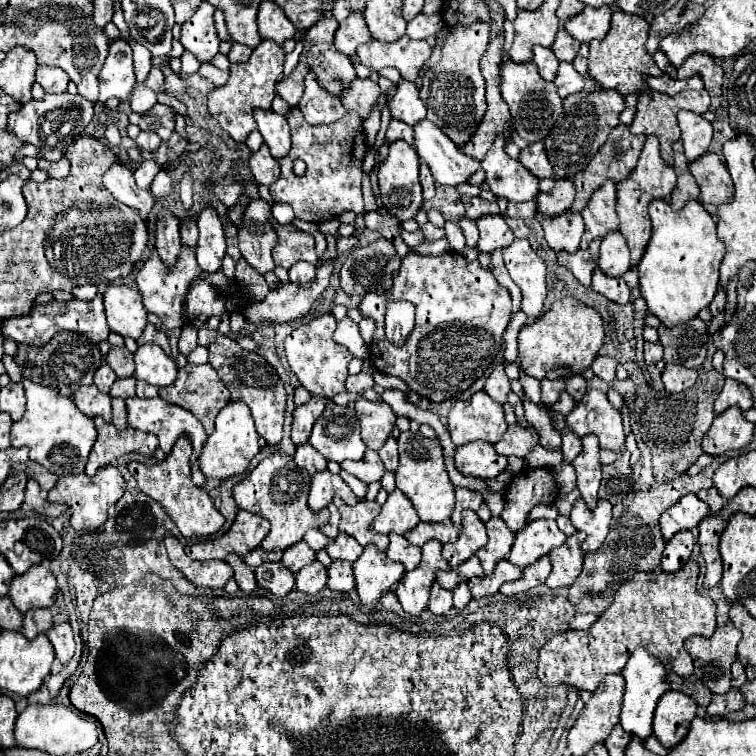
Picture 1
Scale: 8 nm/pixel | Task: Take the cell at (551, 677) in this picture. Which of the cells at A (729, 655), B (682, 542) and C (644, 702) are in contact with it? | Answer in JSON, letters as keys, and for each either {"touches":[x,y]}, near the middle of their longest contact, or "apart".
{"A":{"touches":[689,653]},"B":{"touches":[675,570]},"C":{"touches":[649,653]}}

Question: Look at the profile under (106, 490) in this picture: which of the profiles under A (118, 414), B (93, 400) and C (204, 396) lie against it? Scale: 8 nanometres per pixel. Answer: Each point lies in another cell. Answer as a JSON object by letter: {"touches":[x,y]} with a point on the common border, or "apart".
{"A":"apart","B":"apart","C":"apart"}

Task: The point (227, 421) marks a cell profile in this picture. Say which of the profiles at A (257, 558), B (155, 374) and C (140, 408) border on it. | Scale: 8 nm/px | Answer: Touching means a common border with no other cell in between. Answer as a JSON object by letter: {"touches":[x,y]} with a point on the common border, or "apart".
{"A":"apart","B":"apart","C":{"touches":[203,447]}}

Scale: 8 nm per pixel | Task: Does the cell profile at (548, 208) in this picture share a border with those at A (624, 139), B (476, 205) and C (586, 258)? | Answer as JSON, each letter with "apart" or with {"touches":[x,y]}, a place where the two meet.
{"A":{"touches":[574,193]},"B":"apart","C":"apart"}

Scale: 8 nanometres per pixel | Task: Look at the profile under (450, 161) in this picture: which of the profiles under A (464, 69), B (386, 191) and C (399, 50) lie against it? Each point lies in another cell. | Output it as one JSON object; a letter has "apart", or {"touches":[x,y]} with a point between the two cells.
{"A":{"touches":[443,131]},"B":{"touches":[417,153]},"C":"apart"}

